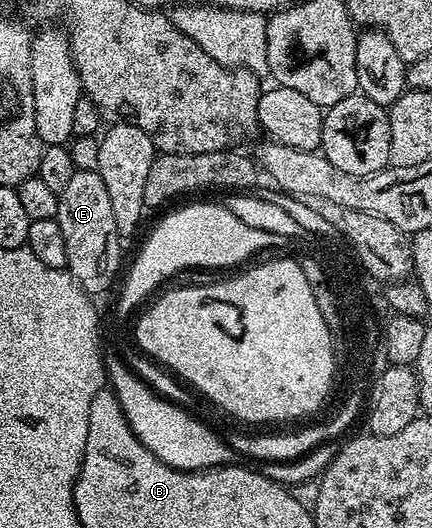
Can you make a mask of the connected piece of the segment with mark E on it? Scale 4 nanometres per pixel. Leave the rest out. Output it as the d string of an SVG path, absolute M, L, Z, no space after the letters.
M74 170L67 188L57 195L57 223L63 232L63 244L67 247L67 264L73 265L77 283L90 296L106 293L106 282L113 274L117 263L117 243L115 215L111 209L111 199L103 184L103 176L97 170Z

